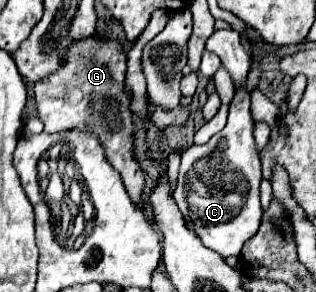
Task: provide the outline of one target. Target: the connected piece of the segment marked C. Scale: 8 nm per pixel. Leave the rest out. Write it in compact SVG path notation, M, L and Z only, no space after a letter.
M236 88L230 104L228 124L202 146L190 146L182 152L182 164L174 200L184 214L186 226L194 230L204 246L220 256L240 256L244 242L256 234L262 218L260 208L260 158L252 136L250 94Z

